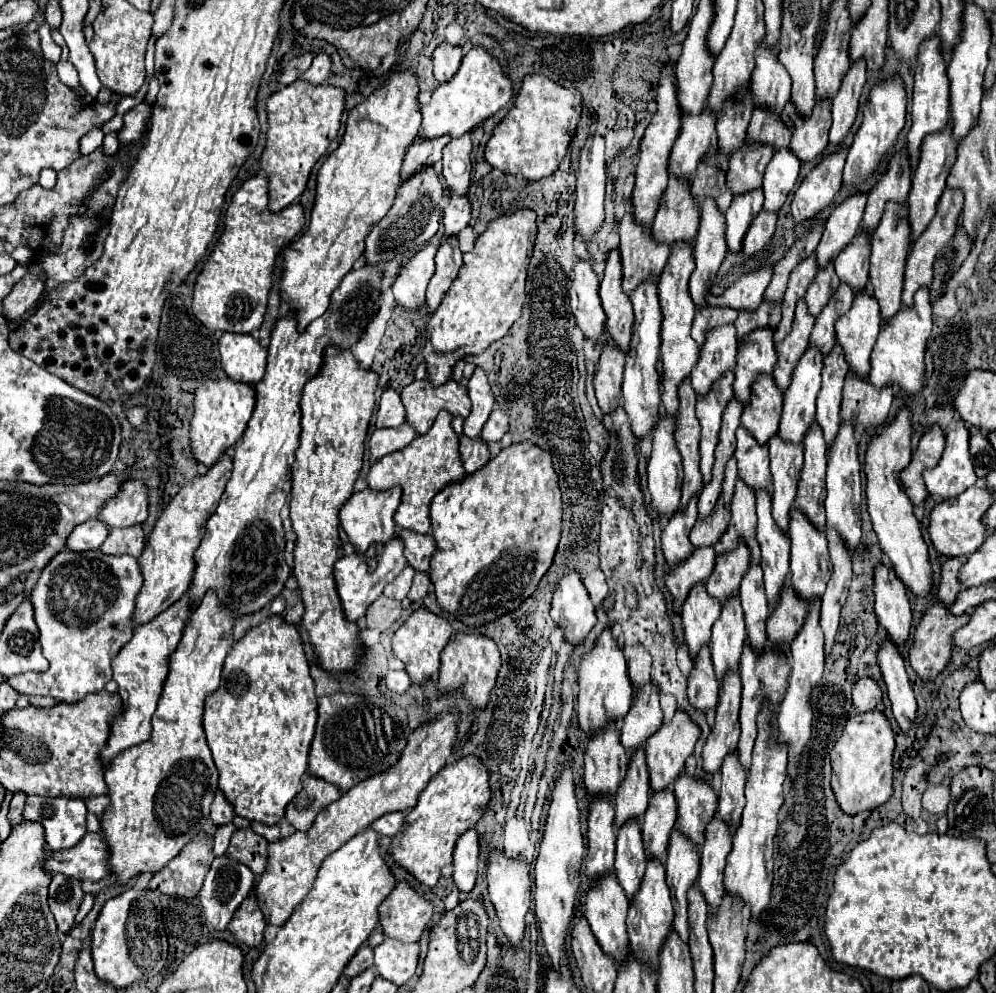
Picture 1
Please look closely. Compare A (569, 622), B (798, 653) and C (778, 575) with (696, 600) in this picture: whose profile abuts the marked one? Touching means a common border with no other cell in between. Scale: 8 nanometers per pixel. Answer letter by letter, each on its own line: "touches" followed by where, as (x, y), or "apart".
A: apart
B: apart
C: apart

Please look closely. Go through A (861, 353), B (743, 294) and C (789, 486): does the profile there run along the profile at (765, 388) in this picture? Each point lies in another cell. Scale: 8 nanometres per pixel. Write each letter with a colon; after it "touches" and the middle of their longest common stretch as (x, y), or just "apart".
A: apart
B: apart
C: touches (771, 436)

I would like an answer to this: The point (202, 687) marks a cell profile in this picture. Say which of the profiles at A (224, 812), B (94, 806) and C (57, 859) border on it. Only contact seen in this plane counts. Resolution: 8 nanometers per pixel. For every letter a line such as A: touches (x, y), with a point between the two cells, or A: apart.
A: touches (211, 804)
B: touches (107, 806)
C: touches (106, 852)

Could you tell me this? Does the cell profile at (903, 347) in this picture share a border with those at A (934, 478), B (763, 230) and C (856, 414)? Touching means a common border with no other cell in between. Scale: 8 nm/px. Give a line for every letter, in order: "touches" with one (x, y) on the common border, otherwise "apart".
A: apart
B: apart
C: touches (876, 387)

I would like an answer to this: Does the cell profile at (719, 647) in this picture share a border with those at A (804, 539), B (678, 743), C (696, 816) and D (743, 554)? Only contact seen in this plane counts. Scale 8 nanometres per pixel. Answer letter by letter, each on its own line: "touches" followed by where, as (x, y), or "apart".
A: apart
B: apart
C: apart
D: touches (729, 595)

